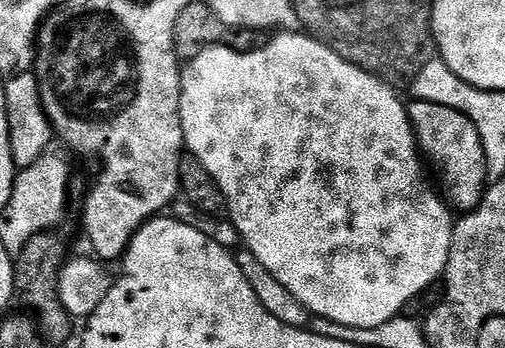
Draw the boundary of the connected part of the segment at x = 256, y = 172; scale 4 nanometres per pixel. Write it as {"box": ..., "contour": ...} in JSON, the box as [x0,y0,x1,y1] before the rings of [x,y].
{"box":[181,32,455,328],"contour":[[[281,32],[281,33],[278,33],[278,34],[277,34],[277,35],[276,35],[276,36],[273,36],[273,37],[270,37],[270,38],[273,38],[273,39],[271,39],[271,40],[270,40],[270,42],[269,42],[269,43],[267,43],[267,44],[266,44],[266,46],[261,46],[261,47],[259,47],[259,48],[258,48],[258,50],[249,50],[249,51],[245,51],[245,50],[232,50],[232,48],[231,48],[231,47],[229,47],[229,46],[225,46],[225,45],[226,45],[226,44],[218,44],[218,45],[215,45],[215,46],[205,46],[205,47],[204,47],[204,49],[202,49],[202,51],[203,51],[203,52],[202,52],[202,54],[197,54],[197,55],[195,55],[195,56],[194,56],[194,58],[193,58],[193,63],[191,63],[191,64],[190,64],[190,66],[188,66],[188,65],[186,65],[186,66],[185,66],[185,67],[184,67],[184,70],[183,70],[183,73],[182,73],[182,76],[181,76],[181,127],[182,127],[182,128],[183,128],[183,136],[184,136],[184,137],[185,137],[185,145],[186,145],[186,147],[187,147],[187,150],[188,150],[188,153],[189,153],[189,154],[190,154],[190,155],[192,155],[192,157],[194,157],[194,158],[196,158],[196,159],[197,159],[197,162],[198,162],[198,164],[199,164],[199,165],[200,165],[200,166],[201,166],[201,167],[203,167],[203,168],[204,168],[204,169],[205,169],[205,170],[206,170],[206,171],[207,171],[207,173],[208,173],[208,174],[209,174],[209,175],[211,175],[211,176],[212,176],[212,178],[213,178],[213,179],[214,179],[214,180],[215,180],[215,181],[217,181],[217,187],[219,187],[219,188],[220,188],[220,190],[221,190],[221,191],[222,191],[222,192],[223,192],[223,196],[224,196],[224,197],[225,197],[225,205],[226,205],[226,207],[227,207],[227,218],[230,218],[230,220],[231,220],[231,221],[233,221],[233,226],[234,226],[234,228],[235,228],[235,229],[237,229],[237,234],[238,234],[238,236],[239,236],[239,237],[241,237],[241,238],[242,238],[242,240],[243,240],[243,241],[245,241],[245,242],[242,242],[242,243],[243,243],[243,246],[244,246],[244,249],[247,249],[247,250],[250,250],[250,252],[251,252],[251,253],[252,253],[252,254],[253,254],[253,255],[254,255],[254,256],[255,256],[255,260],[259,260],[259,264],[263,264],[263,268],[264,268],[264,269],[265,269],[265,270],[266,270],[266,271],[267,271],[267,272],[271,272],[271,276],[275,276],[275,280],[279,280],[279,284],[283,284],[283,288],[287,288],[287,292],[291,292],[291,296],[295,296],[295,300],[299,300],[299,304],[303,304],[303,305],[304,305],[304,306],[305,306],[305,307],[307,307],[307,309],[309,309],[309,313],[310,313],[310,315],[313,315],[313,316],[316,316],[316,317],[319,317],[319,318],[326,318],[326,319],[327,319],[327,320],[331,320],[331,321],[332,321],[332,322],[334,322],[334,323],[335,323],[335,324],[347,324],[347,325],[348,325],[348,326],[350,326],[350,327],[351,327],[351,328],[379,328],[379,327],[380,327],[380,326],[382,326],[382,325],[383,325],[383,324],[387,324],[387,323],[388,323],[388,322],[389,322],[389,321],[391,321],[391,320],[392,320],[392,319],[393,319],[393,318],[395,318],[395,317],[398,317],[398,315],[400,315],[400,314],[401,314],[401,313],[402,313],[402,311],[404,311],[404,310],[401,310],[401,309],[403,309],[403,308],[404,308],[404,306],[405,306],[405,305],[407,305],[407,304],[408,304],[408,302],[409,302],[409,301],[411,301],[411,300],[412,300],[412,298],[417,298],[417,297],[419,297],[419,296],[420,296],[420,294],[421,294],[421,293],[423,293],[423,292],[424,292],[424,290],[425,290],[425,289],[427,289],[427,288],[428,288],[428,286],[429,286],[429,285],[431,285],[431,284],[432,284],[432,282],[433,282],[433,281],[435,281],[435,280],[436,280],[436,278],[437,278],[437,281],[438,281],[438,279],[440,279],[440,278],[441,278],[441,277],[442,277],[442,275],[444,275],[444,272],[445,272],[445,266],[446,266],[446,265],[447,265],[447,263],[449,263],[449,253],[450,253],[450,252],[451,252],[451,248],[452,248],[452,247],[453,247],[453,232],[454,232],[454,229],[455,229],[455,218],[454,218],[454,215],[453,215],[453,214],[452,214],[452,213],[451,213],[451,210],[450,210],[450,207],[449,207],[449,206],[448,206],[448,205],[446,205],[446,203],[445,203],[445,202],[444,202],[444,201],[442,201],[442,199],[441,199],[441,198],[440,198],[440,197],[439,197],[439,194],[438,194],[438,191],[437,191],[437,190],[436,190],[436,189],[435,189],[435,186],[434,186],[434,190],[435,190],[435,191],[433,191],[433,186],[432,186],[432,184],[431,184],[431,183],[429,183],[429,182],[428,182],[428,180],[427,180],[427,179],[425,179],[425,170],[426,170],[426,167],[425,167],[425,166],[424,166],[424,165],[423,165],[423,158],[422,158],[422,155],[421,155],[421,154],[420,154],[420,153],[419,153],[419,147],[418,147],[418,144],[417,144],[417,135],[416,135],[416,134],[414,134],[414,132],[413,132],[413,126],[412,126],[412,125],[411,125],[411,124],[410,124],[410,122],[409,122],[409,111],[408,111],[408,109],[407,109],[407,106],[406,106],[406,103],[405,103],[405,102],[404,102],[404,101],[403,101],[403,102],[402,102],[402,103],[401,103],[401,98],[400,98],[400,96],[399,96],[399,95],[397,95],[397,94],[400,94],[400,93],[398,93],[398,91],[397,91],[397,90],[396,90],[396,89],[394,89],[394,87],[392,87],[392,86],[390,86],[390,85],[389,85],[389,83],[388,83],[388,82],[383,82],[383,81],[381,81],[381,79],[379,79],[379,78],[377,78],[377,77],[376,77],[376,76],[375,76],[375,75],[374,75],[374,74],[368,74],[368,73],[367,73],[367,71],[365,71],[365,70],[360,70],[360,69],[359,69],[359,68],[358,68],[358,67],[357,67],[357,66],[356,66],[356,65],[355,65],[355,64],[351,64],[351,63],[350,63],[350,62],[349,62],[349,61],[348,61],[348,60],[347,60],[347,59],[345,59],[345,58],[344,58],[344,57],[343,57],[343,56],[339,56],[339,55],[338,55],[338,54],[336,54],[336,52],[334,52],[334,51],[333,51],[333,50],[332,50],[332,48],[331,48],[331,47],[329,47],[329,46],[324,46],[324,45],[323,45],[323,44],[322,44],[322,42],[319,42],[319,41],[317,41],[317,39],[316,39],[316,38],[314,38],[314,37],[312,37],[312,36],[310,36],[310,35],[309,35],[309,34],[308,34],[308,33],[305,33],[305,32]]]}

